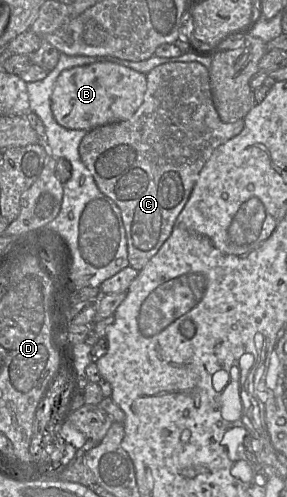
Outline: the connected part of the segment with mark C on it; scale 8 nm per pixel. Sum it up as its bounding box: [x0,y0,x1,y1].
[79,62,244,271]

